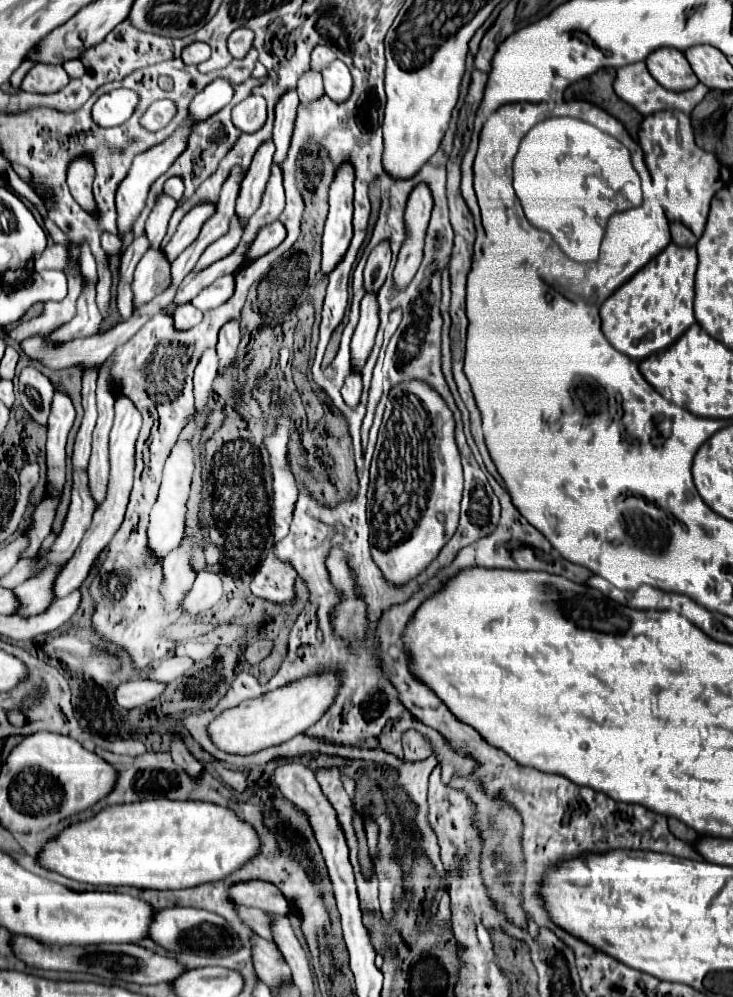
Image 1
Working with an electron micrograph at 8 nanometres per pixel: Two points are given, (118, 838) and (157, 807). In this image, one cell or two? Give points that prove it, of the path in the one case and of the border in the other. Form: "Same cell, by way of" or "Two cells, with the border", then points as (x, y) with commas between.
Same cell, by way of (140, 829)

